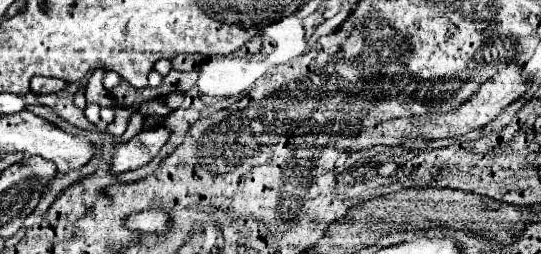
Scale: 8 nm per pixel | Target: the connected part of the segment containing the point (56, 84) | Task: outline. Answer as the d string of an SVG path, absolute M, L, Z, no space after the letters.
M44 76L32 78L32 82L30 82L30 88L32 88L34 94L60 92L64 86L68 86L68 82L64 82L64 80L60 80L60 78L44 78Z

